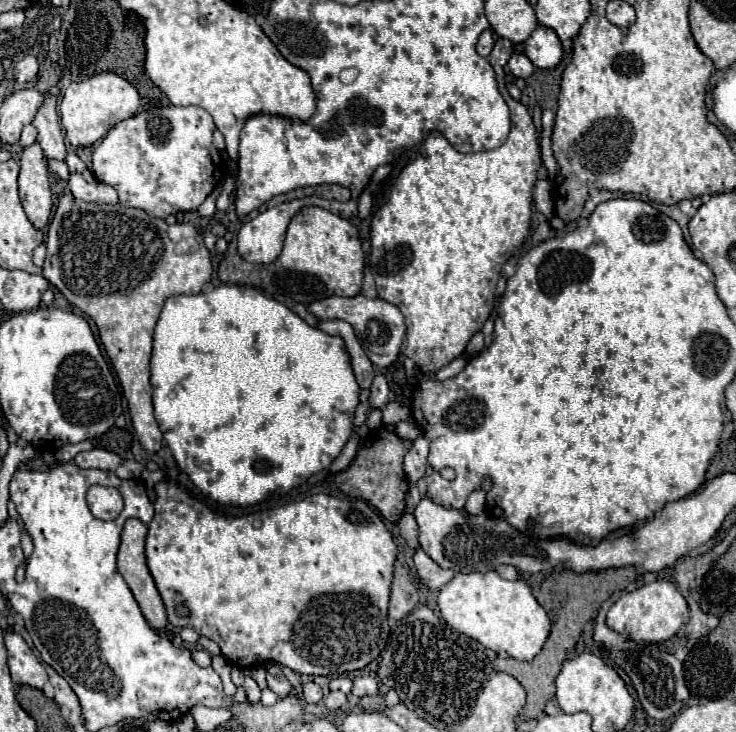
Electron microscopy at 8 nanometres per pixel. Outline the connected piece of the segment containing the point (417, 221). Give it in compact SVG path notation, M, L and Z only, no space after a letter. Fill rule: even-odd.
M503 92L503 98L511 110L511 132L509 132L509 138L499 146L499 148L493 148L493 150L483 150L483 152L475 152L475 154L461 154L457 152L441 132L433 130L427 140L423 142L423 152L415 158L412 162L407 164L401 170L401 174L397 176L397 184L395 188L391 190L391 196L389 196L389 202L379 208L373 216L373 222L371 222L371 254L369 254L369 268L371 268L371 274L373 274L373 280L375 280L375 286L377 286L377 294L381 300L385 302L391 302L395 306L399 306L401 314L405 316L405 326L407 326L407 342L405 342L405 356L411 358L419 368L421 372L425 374L435 374L437 370L441 370L443 366L447 366L451 360L455 360L457 356L461 356L465 352L465 346L469 342L469 338L479 332L485 324L485 320L489 318L493 306L495 306L495 284L497 284L497 278L501 274L501 264L505 262L505 256L503 254L509 254L513 252L517 246L523 244L523 240L529 236L529 220L531 220L531 194L533 194L533 182L537 180L537 172L541 168L541 152L539 152L539 136L537 136L537 130L533 126L533 120L527 112L527 108L513 100L509 96L509 92Z

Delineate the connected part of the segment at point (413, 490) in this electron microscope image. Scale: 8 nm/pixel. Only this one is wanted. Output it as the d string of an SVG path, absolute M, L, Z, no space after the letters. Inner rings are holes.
M411 484L405 496L407 496L407 498L405 498L405 512L407 512L407 514L413 514L413 510L415 510L417 502L419 502L419 498L421 498L421 496L419 496L417 486L415 486L415 484Z

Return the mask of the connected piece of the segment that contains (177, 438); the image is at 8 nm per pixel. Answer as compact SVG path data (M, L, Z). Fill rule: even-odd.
M237 284L207 285L205 290L195 296L171 296L165 300L153 336L151 386L153 386L155 418L159 422L167 446L173 452L179 470L183 470L207 498L235 506L251 506L263 502L273 492L291 490L299 486L303 480L307 480L311 474L325 470L347 444L353 430L353 414L359 404L359 386L355 382L343 340L339 336L331 336L319 328L311 328L293 310L289 310L287 306L279 304L273 298L267 298L257 288Z

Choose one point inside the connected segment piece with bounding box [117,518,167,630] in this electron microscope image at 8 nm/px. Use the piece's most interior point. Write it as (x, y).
(131, 562)

